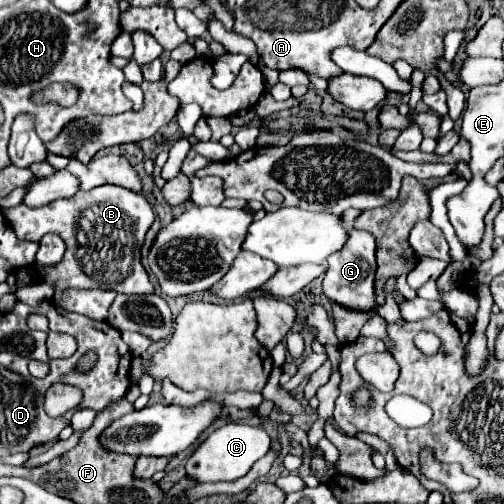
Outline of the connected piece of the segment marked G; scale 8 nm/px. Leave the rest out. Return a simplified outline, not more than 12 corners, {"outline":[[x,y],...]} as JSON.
{"outline":[[347,230],[327,258],[323,292],[373,310],[375,236]]}

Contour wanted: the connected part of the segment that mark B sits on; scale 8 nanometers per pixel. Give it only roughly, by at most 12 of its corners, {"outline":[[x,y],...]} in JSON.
{"outline":[[97,186],[5,212],[15,234],[67,244],[55,290],[151,294],[149,202]]}

